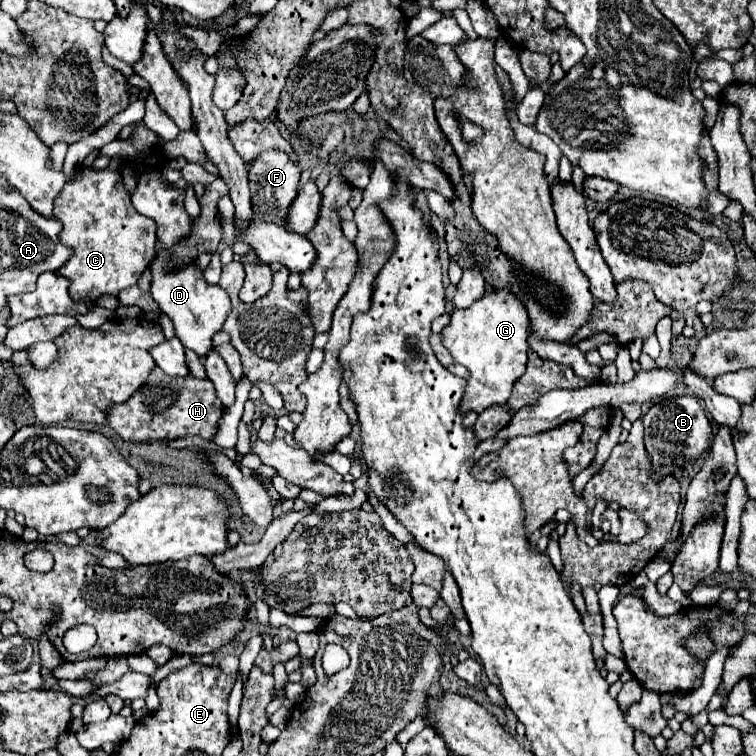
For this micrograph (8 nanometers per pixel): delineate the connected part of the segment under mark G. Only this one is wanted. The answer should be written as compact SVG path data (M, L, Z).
M487 290L467 310L455 310L451 324L441 332L443 346L451 358L469 370L467 388L459 412L483 412L489 406L505 404L513 382L525 372L529 316L525 306L509 290Z

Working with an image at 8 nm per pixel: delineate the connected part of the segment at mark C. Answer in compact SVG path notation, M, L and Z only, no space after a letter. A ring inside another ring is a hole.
M81 166L81 174L73 180L69 180L63 186L63 192L55 198L55 216L61 220L63 230L59 232L59 242L73 250L71 260L59 268L59 276L69 280L69 294L75 302L97 302L101 294L113 294L117 296L123 288L129 288L137 284L143 270L149 266L149 262L155 258L155 232L157 224L155 220L141 216L131 206L131 196L127 194L121 174L113 168L97 170L93 166Z

